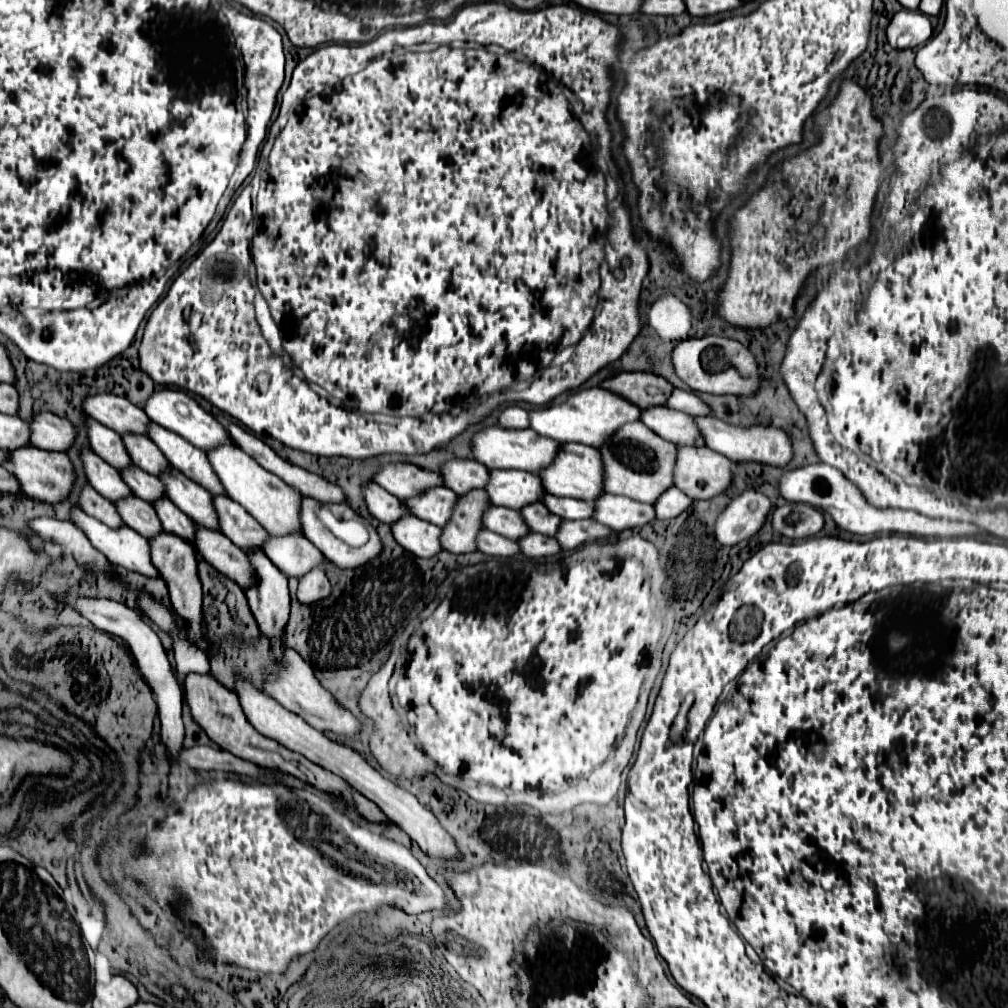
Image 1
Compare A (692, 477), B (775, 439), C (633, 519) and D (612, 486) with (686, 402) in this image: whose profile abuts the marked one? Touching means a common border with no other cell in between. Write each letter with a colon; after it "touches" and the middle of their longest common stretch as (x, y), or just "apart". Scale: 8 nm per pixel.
A: apart
B: touches (701, 415)
C: apart
D: apart

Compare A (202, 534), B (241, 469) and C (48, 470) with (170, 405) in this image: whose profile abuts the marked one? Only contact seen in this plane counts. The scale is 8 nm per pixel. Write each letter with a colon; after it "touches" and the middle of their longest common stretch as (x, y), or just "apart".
A: apart
B: touches (218, 445)
C: apart

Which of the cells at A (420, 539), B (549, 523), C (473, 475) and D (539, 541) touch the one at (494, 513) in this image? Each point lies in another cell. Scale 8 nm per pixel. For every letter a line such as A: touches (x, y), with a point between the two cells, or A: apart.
A: apart
B: touches (523, 520)
C: apart
D: touches (523, 535)

